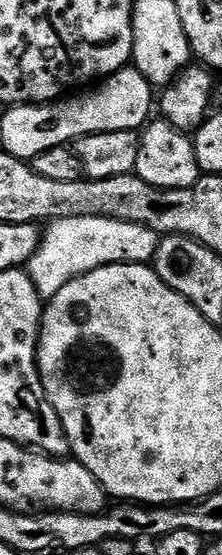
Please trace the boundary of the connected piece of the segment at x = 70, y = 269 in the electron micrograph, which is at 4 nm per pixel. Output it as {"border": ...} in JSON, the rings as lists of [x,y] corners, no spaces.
{"border":[[[87,216],[86,218],[62,218],[51,221],[43,229],[40,245],[26,265],[28,277],[34,282],[41,301],[47,302],[66,286],[66,282],[74,282],[82,274],[90,274],[90,270],[98,270],[102,266],[111,264],[148,264],[155,257],[156,247],[160,244],[161,237],[154,230],[141,224],[118,220],[115,216]]]}

